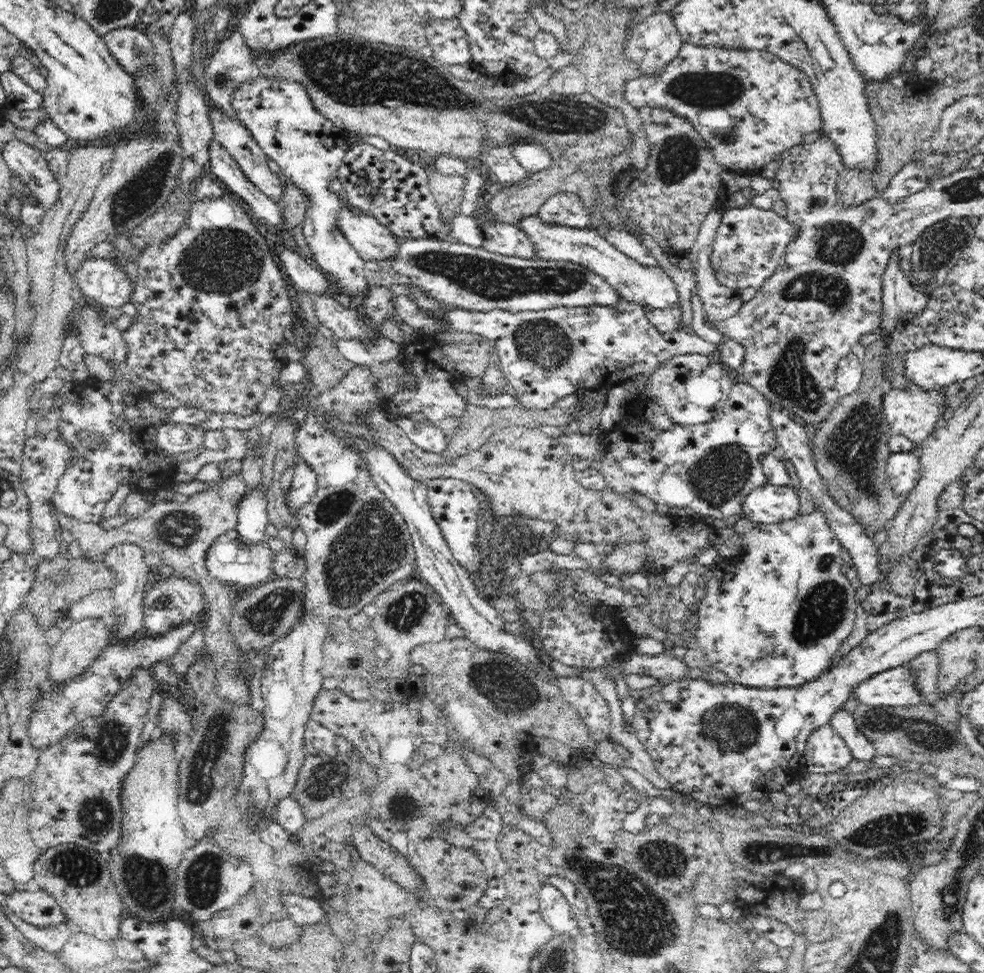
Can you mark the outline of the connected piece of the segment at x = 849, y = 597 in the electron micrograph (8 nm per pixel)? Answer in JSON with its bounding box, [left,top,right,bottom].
[695,510,862,690]

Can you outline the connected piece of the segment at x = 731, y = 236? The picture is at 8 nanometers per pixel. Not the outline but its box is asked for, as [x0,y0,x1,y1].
[711,206,799,291]

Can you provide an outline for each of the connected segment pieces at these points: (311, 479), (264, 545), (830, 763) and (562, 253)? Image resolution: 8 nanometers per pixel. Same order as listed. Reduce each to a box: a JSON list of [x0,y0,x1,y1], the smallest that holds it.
[[287,460,317,512],[205,532,276,585],[804,725,855,772],[522,216,679,311]]

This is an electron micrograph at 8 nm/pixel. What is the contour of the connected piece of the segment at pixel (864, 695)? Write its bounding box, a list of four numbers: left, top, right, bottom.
[854,663,929,707]

